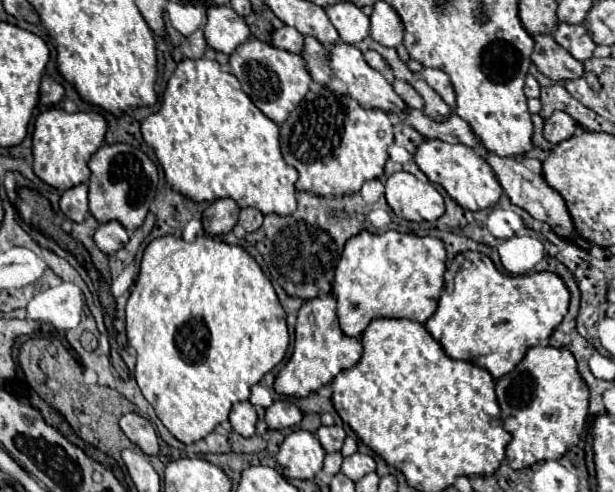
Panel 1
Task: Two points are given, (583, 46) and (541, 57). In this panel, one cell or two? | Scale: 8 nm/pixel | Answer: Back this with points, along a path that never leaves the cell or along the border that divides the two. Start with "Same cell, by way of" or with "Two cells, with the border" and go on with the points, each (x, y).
Two cells, with the border (551, 34), (558, 43), (558, 46), (563, 47), (575, 59), (583, 62)

